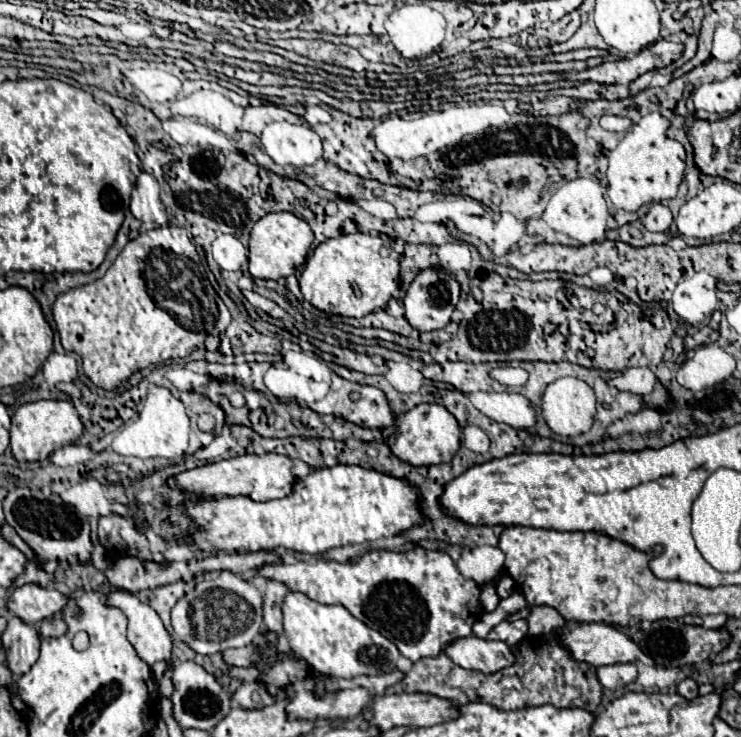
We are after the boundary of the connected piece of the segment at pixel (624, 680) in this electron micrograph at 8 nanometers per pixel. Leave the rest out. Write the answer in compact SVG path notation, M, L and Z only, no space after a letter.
M611 664L611 666L599 666L597 678L607 690L617 690L621 686L627 686L635 682L637 678L637 666L635 664Z

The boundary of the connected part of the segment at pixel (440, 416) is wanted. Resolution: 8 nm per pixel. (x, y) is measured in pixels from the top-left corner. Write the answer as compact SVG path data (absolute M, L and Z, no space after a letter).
M419 404L397 418L397 428L385 442L391 448L393 456L403 460L405 464L411 466L441 464L441 462L449 462L457 454L461 446L461 428L455 416L447 412L447 408L439 404Z

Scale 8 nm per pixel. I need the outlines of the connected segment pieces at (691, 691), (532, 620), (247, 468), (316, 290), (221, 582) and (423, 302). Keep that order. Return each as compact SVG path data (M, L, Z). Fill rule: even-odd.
M685 678L685 680L677 686L677 692L679 692L683 698L687 698L687 700L693 700L693 698L699 696L699 692L697 692L697 682L695 682L693 678Z
M535 606L527 618L531 636L549 636L555 628L561 628L565 620L549 606Z
M245 454L169 476L167 486L173 490L193 492L199 496L249 496L255 502L267 502L291 494L295 482L295 476L291 474L291 466L293 466L291 458L281 454L265 454L265 456Z
M343 234L325 240L307 260L299 278L303 298L327 314L363 318L375 308L383 308L399 288L399 254L385 246L381 238L369 234Z
M219 572L211 580L195 584L191 596L183 596L171 610L175 636L181 636L199 654L219 654L225 648L249 646L261 632L261 592L231 572Z
M427 268L427 270L419 272L419 276L413 280L413 284L407 290L407 296L405 296L405 318L419 332L439 330L439 328L449 324L451 312L455 310L457 302L459 302L459 284L445 270Z

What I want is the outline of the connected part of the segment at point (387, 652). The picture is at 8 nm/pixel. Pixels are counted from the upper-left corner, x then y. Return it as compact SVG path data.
M287 592L285 596L283 628L291 650L305 658L313 670L327 676L381 676L393 672L397 668L397 660L401 658L395 644L391 644L377 630L359 622L343 606L319 604L299 592Z

